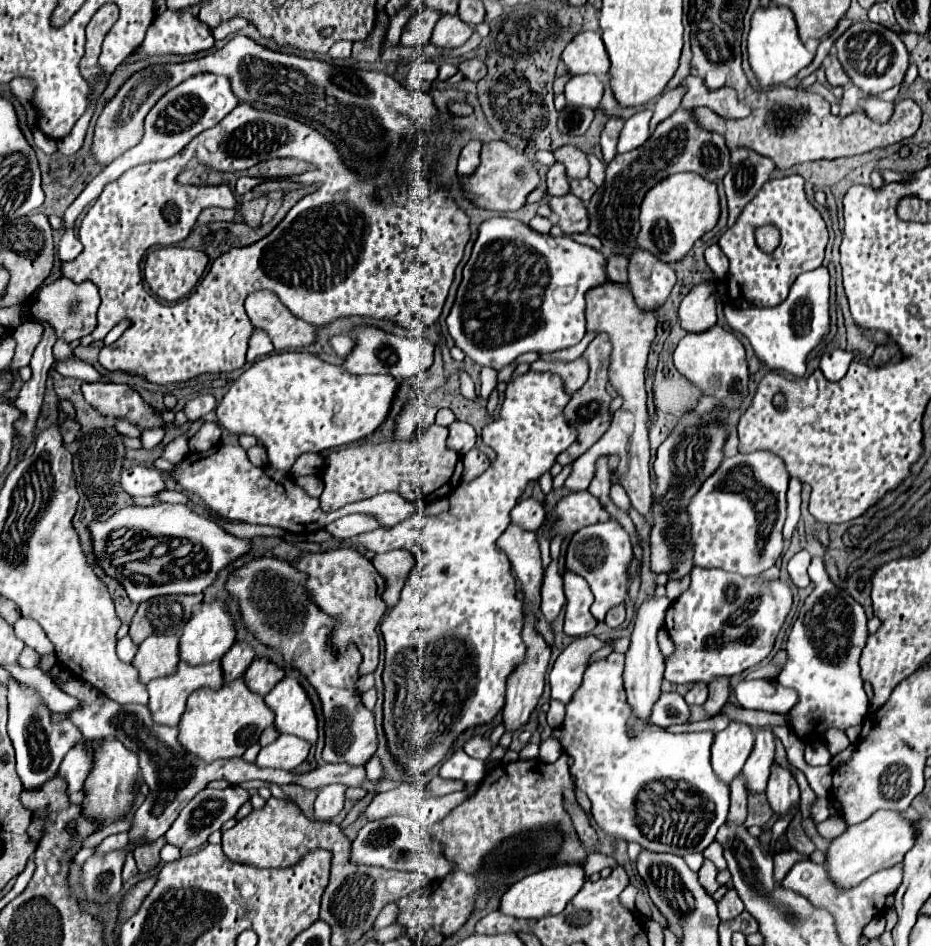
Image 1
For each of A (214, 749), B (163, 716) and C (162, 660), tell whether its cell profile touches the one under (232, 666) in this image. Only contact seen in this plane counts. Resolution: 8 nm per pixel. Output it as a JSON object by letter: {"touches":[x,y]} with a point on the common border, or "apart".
{"A":{"touches":[233,680]},"B":{"touches":[222,672]},"C":"apart"}

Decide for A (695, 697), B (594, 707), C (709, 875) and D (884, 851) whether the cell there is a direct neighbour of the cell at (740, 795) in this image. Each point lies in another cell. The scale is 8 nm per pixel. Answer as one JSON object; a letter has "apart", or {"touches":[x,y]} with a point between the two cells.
{"A":"apart","B":{"touches":[729,802]},"C":"apart","D":"apart"}

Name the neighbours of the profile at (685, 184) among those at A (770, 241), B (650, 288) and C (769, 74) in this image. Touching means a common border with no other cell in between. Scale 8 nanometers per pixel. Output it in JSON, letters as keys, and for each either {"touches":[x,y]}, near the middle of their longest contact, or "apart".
{"A":"apart","B":{"touches":[654,255]},"C":"apart"}

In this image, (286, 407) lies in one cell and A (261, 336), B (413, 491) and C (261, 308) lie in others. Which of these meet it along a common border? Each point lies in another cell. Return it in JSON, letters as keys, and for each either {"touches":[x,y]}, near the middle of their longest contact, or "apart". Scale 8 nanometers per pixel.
{"A":{"touches":[263,356]},"B":{"touches":[347,444]},"C":{"touches":[285,350]}}

